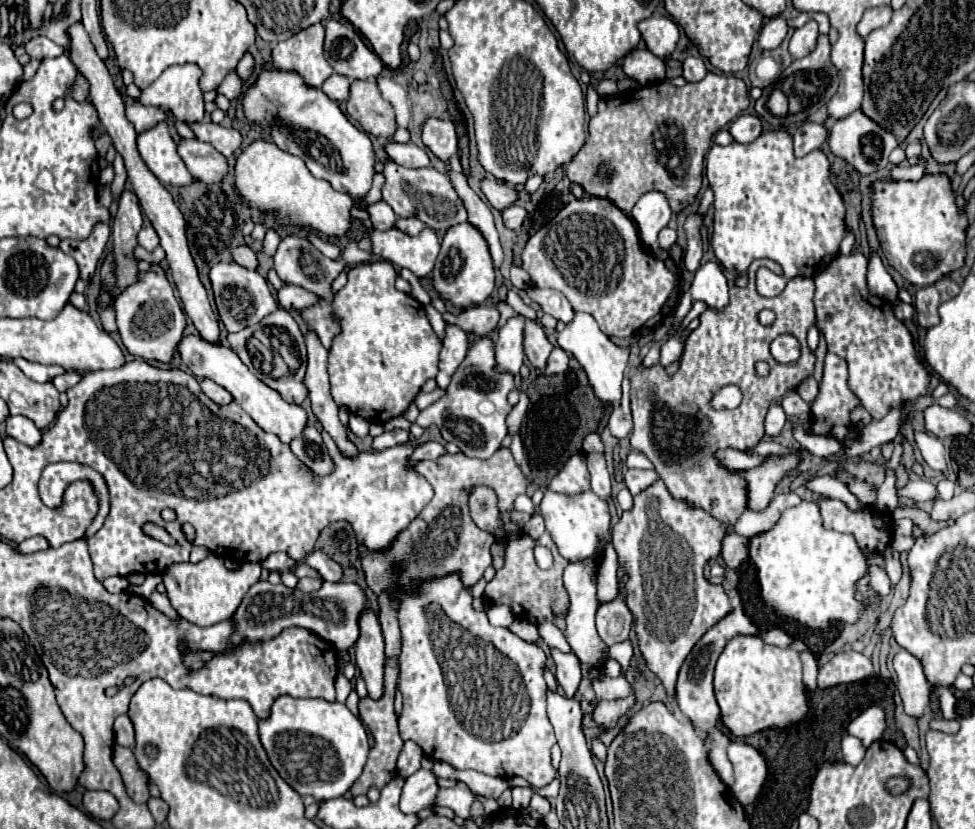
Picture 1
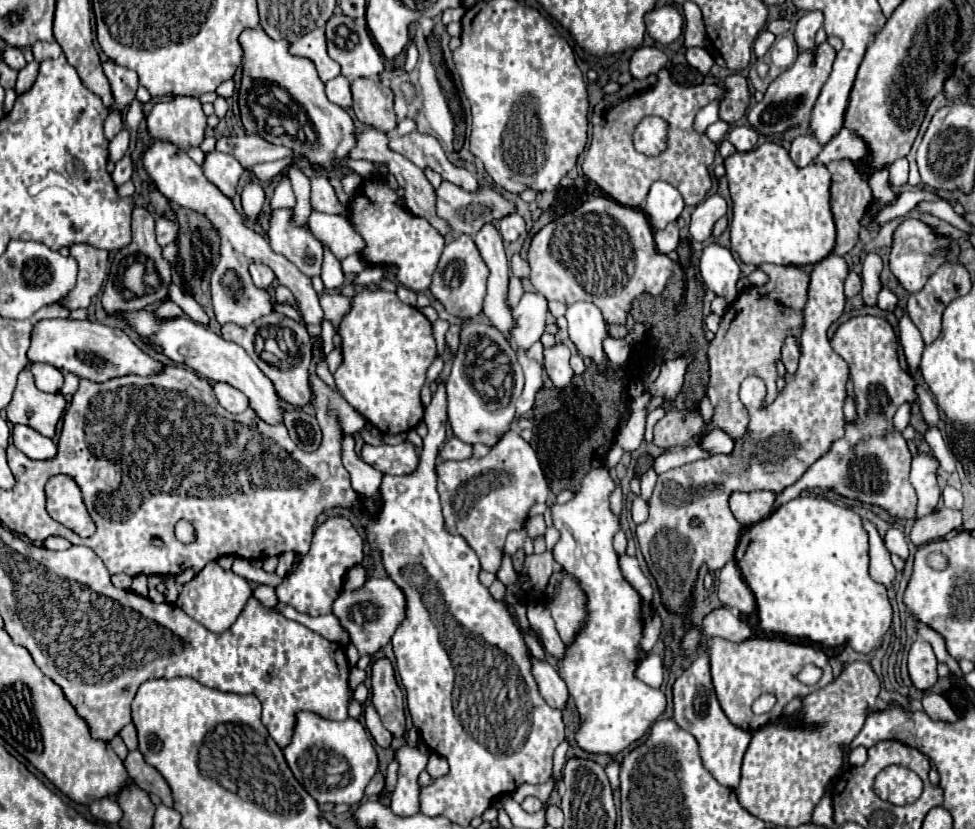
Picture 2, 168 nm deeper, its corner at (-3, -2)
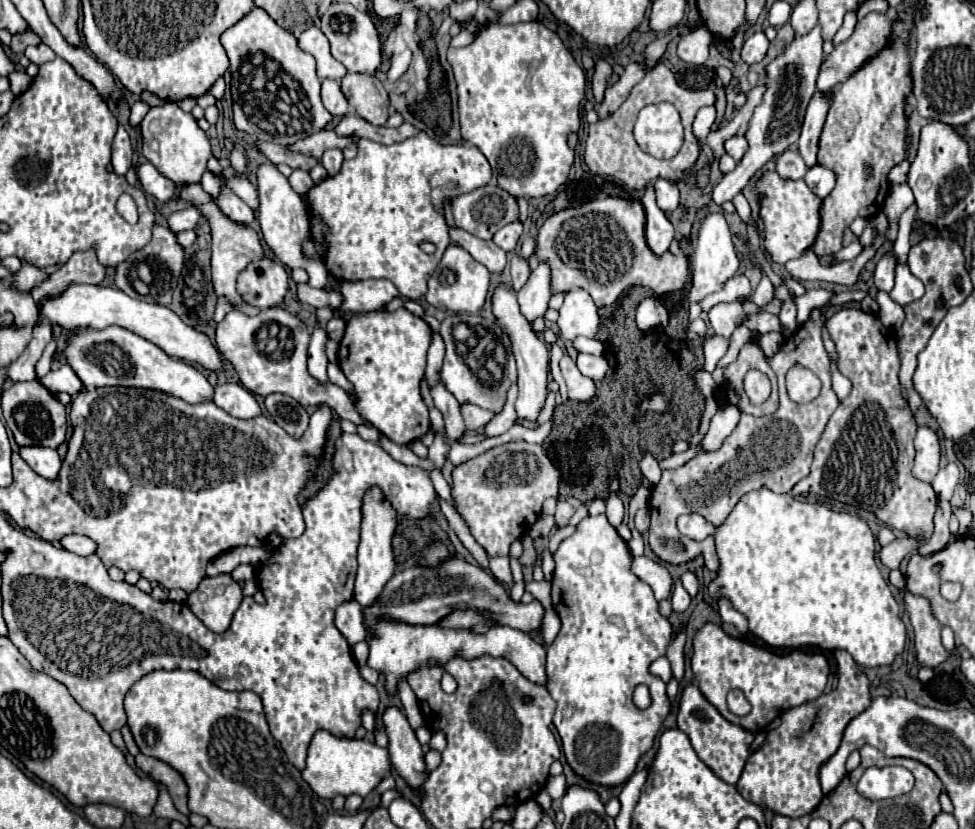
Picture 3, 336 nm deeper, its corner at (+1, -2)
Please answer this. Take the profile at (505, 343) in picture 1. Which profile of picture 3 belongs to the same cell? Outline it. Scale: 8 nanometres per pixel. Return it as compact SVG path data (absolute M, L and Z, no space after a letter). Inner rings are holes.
M541 262L529 276L523 290L517 292L517 302L521 308L521 314L527 318L529 324L533 324L535 318L545 316L547 302L551 298L549 290L549 270L547 264Z

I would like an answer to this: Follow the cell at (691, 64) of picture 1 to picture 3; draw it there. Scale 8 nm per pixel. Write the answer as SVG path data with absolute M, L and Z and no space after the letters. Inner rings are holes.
M697 28L695 32L683 36L679 40L679 48L677 48L677 54L681 60L689 62L689 64L695 64L695 66L701 66L707 62L709 58L709 46L711 46L711 32L707 28Z

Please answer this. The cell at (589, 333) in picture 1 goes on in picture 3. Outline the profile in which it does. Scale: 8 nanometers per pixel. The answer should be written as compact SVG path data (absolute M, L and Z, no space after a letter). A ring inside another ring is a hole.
M573 290L565 294L565 302L559 308L559 334L561 338L575 340L577 336L595 338L599 330L599 316L593 298L585 290Z

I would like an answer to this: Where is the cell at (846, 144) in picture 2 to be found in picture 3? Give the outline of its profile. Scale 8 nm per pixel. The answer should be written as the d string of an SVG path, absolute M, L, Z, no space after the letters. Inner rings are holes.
M815 164L807 170L805 182L811 186L811 190L815 190L815 194L825 198L831 192L831 170L821 164Z

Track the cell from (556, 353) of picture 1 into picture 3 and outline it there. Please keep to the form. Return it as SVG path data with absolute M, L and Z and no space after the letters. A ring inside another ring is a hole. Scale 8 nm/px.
M579 354L577 356L577 368L583 376L593 378L593 380L601 380L605 376L605 372L609 370L609 364L603 356L591 356L591 354Z

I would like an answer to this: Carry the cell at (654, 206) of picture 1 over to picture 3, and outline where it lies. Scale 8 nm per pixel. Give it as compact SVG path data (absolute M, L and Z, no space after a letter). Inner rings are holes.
M659 178L655 184L655 194L657 194L657 206L663 212L673 212L679 208L679 188L673 182L667 182L663 178Z

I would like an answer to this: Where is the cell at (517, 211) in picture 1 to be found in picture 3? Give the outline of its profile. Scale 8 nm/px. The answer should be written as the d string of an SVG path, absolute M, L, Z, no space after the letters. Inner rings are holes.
M511 222L511 224L507 224L507 226L503 226L503 228L499 228L499 230L495 232L493 242L495 242L499 248L503 248L505 252L511 252L511 250L515 250L521 232L523 232L521 222Z

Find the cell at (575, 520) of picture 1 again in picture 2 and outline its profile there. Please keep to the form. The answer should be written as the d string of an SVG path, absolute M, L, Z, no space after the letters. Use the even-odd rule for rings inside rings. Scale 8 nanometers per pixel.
M595 468L583 478L581 490L567 504L551 506L553 524L561 532L553 556L587 596L583 628L557 662L557 670L567 682L575 704L575 742L589 754L607 756L615 756L641 740L667 708L667 698L661 690L635 678L637 664L647 658L647 652L639 648L643 636L641 596L623 578L619 556L613 550L613 536L619 530L619 520L609 508L613 488L615 482L609 472Z

